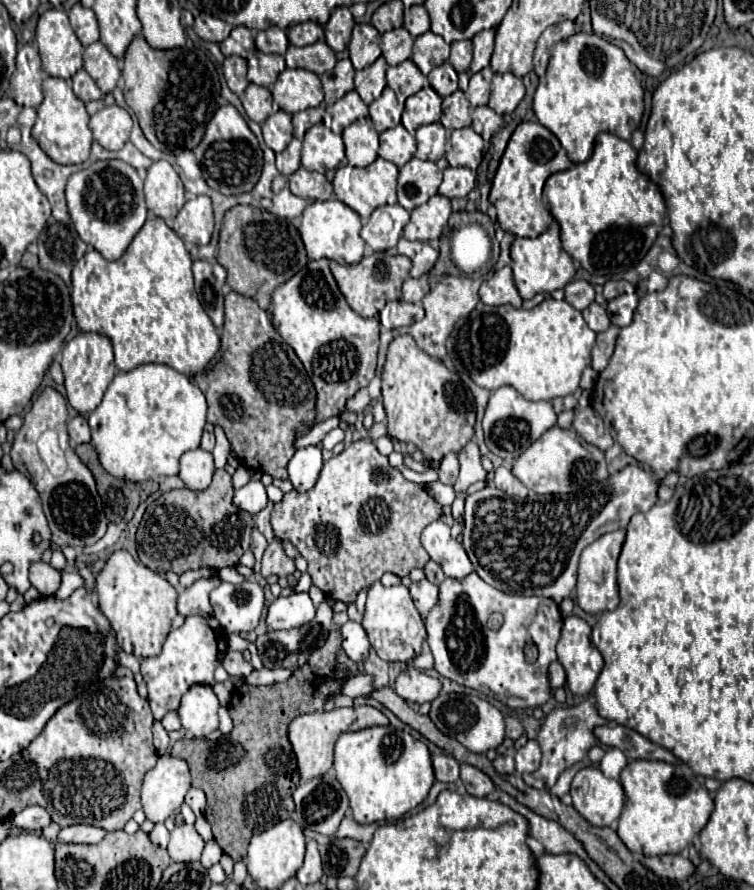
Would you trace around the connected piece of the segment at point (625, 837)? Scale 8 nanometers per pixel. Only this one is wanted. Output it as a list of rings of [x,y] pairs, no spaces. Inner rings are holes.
[[[642,759],[630,761],[620,775],[620,783],[626,791],[626,805],[619,818],[617,833],[624,845],[639,861],[644,856],[654,857],[654,855],[680,853],[704,829],[714,809],[714,801],[708,789],[694,777],[692,769],[688,769],[686,765],[670,765],[664,761],[642,761]]]

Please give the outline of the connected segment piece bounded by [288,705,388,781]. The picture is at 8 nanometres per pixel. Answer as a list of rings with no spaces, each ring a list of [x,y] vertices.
[[[358,705],[358,707],[340,707],[332,711],[320,711],[320,713],[306,713],[296,717],[290,723],[290,743],[294,747],[294,753],[298,757],[298,771],[304,781],[324,775],[332,767],[332,755],[334,755],[334,743],[336,739],[348,731],[348,729],[366,729],[374,725],[388,725],[388,719],[384,713],[380,713],[376,707],[370,705]]]

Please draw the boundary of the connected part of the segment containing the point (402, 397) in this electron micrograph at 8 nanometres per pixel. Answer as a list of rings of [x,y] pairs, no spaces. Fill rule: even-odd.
[[[410,335],[396,337],[388,347],[382,371],[382,399],[388,415],[388,435],[400,443],[414,443],[428,459],[442,459],[448,453],[458,453],[474,437],[476,411],[470,389],[462,383],[458,373],[446,369],[442,361],[422,353]]]

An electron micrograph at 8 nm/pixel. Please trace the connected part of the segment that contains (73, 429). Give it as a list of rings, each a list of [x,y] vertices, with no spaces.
[[[76,415],[68,423],[68,433],[70,433],[72,445],[80,445],[80,443],[88,443],[90,441],[90,427],[88,427],[88,421],[82,415]]]

